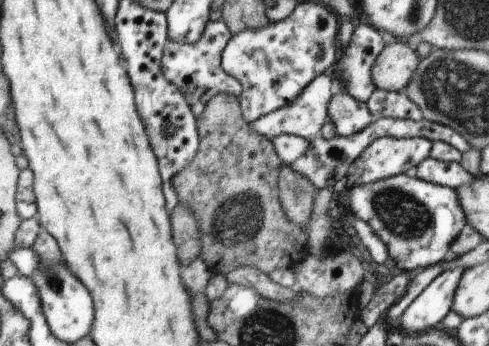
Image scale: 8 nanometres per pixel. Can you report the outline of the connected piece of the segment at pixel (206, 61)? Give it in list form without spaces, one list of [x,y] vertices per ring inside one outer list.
[[[219,20],[208,21],[197,42],[179,44],[179,42],[173,42],[170,37],[166,39],[159,66],[162,66],[163,76],[172,82],[177,90],[181,91],[183,98],[187,101],[187,106],[191,106],[195,116],[201,114],[205,103],[215,94],[228,94],[238,98],[241,92],[239,82],[226,75],[220,67],[221,52],[230,36],[223,21]]]

